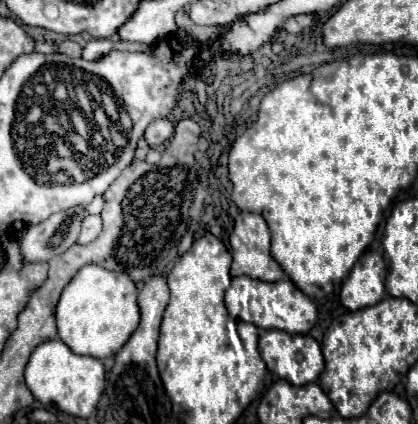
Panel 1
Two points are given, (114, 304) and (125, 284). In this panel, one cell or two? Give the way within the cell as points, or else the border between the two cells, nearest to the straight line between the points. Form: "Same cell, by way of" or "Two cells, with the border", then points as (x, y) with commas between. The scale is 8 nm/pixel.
Same cell, by way of (117, 294)

